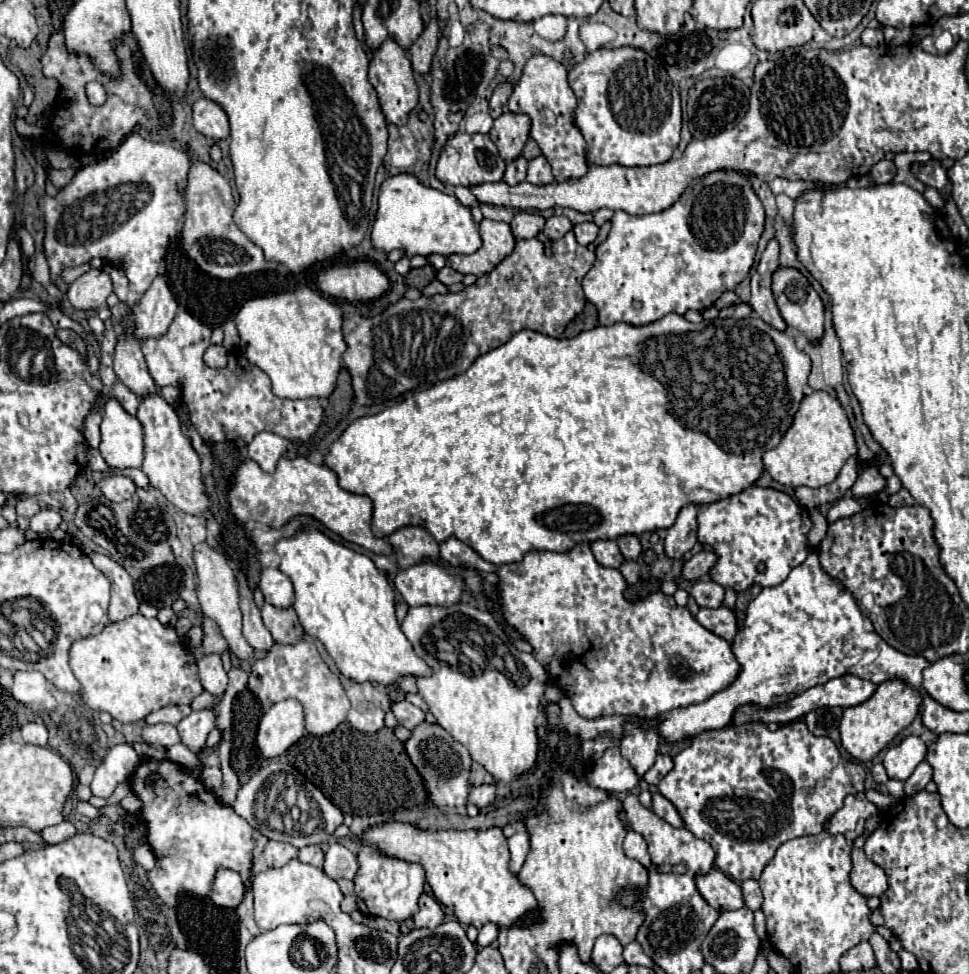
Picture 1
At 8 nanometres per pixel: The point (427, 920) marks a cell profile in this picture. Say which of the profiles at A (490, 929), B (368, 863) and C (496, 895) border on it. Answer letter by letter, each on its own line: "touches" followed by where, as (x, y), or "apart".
A: apart
B: touches (418, 904)
C: touches (436, 898)

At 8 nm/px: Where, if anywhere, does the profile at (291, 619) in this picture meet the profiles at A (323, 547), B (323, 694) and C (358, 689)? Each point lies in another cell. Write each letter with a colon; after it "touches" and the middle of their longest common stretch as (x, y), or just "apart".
A: touches (299, 620)
B: touches (290, 644)
C: apart

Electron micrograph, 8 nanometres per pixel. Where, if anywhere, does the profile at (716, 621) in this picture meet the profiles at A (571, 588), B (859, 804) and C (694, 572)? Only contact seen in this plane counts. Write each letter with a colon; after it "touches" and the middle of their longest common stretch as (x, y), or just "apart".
A: touches (711, 631)
B: apart
C: apart

